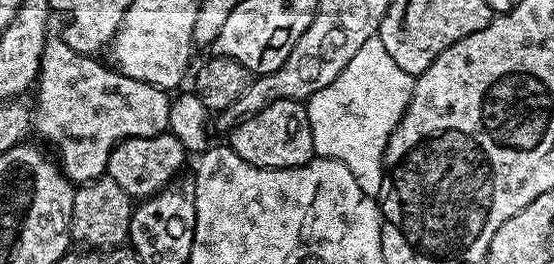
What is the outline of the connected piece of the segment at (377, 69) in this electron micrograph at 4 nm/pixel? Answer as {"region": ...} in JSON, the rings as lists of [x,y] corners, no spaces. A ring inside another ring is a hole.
{"region":[[[378,36],[368,38],[356,54],[352,54],[352,60],[340,70],[338,77],[324,90],[312,94],[309,100],[305,101],[306,113],[312,126],[312,138],[314,139],[314,150],[319,157],[327,160],[339,160],[352,170],[352,178],[356,178],[360,190],[364,194],[378,197],[380,194],[380,182],[382,181],[382,159],[386,153],[386,143],[396,130],[408,102],[412,98],[415,77],[409,76],[396,62],[392,62],[388,50],[384,50],[384,42]]]}

